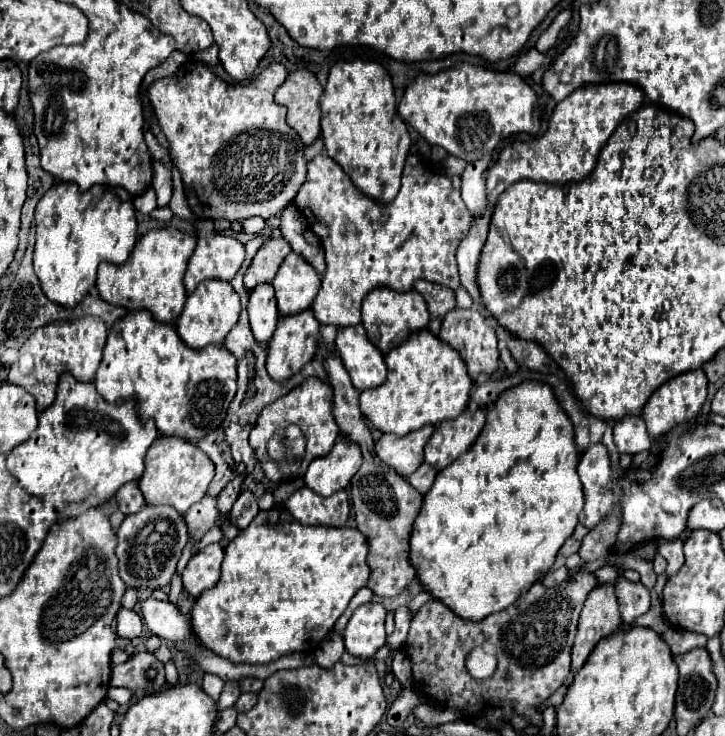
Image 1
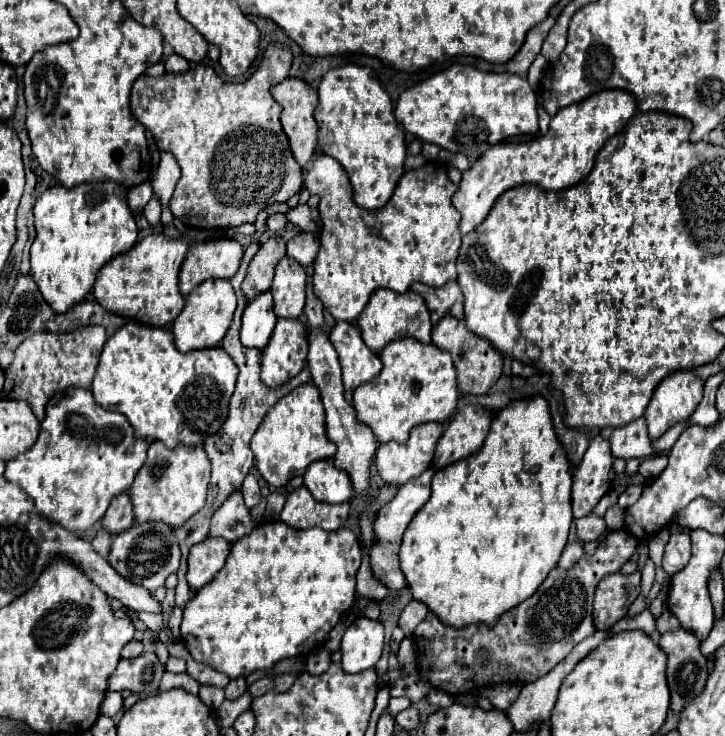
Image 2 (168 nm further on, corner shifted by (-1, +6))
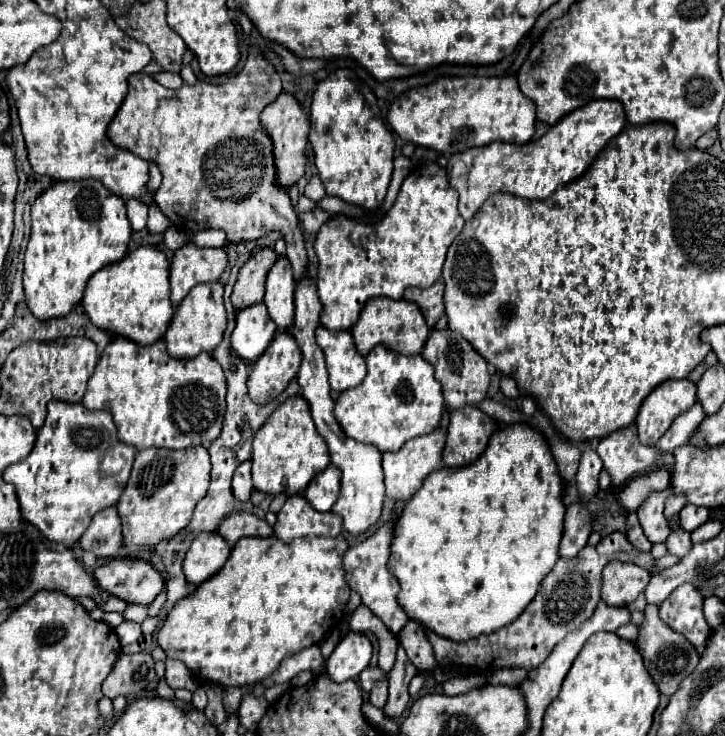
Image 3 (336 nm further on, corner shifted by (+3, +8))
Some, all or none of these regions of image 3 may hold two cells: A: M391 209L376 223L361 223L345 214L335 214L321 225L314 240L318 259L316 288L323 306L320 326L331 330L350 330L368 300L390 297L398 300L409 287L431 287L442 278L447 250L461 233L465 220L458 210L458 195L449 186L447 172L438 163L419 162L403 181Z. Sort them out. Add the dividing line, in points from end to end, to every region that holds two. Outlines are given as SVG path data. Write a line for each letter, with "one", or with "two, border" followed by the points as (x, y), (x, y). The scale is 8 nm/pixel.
A: one

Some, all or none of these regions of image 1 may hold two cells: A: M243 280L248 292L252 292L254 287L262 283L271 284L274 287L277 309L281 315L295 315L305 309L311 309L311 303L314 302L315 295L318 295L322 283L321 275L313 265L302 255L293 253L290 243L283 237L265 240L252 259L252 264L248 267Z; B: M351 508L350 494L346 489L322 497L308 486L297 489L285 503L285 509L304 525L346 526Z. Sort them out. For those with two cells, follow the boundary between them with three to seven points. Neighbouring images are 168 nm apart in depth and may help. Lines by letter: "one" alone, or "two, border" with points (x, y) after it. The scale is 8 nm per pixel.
A: two, border (291, 252), (280, 263), (271, 284)
B: one

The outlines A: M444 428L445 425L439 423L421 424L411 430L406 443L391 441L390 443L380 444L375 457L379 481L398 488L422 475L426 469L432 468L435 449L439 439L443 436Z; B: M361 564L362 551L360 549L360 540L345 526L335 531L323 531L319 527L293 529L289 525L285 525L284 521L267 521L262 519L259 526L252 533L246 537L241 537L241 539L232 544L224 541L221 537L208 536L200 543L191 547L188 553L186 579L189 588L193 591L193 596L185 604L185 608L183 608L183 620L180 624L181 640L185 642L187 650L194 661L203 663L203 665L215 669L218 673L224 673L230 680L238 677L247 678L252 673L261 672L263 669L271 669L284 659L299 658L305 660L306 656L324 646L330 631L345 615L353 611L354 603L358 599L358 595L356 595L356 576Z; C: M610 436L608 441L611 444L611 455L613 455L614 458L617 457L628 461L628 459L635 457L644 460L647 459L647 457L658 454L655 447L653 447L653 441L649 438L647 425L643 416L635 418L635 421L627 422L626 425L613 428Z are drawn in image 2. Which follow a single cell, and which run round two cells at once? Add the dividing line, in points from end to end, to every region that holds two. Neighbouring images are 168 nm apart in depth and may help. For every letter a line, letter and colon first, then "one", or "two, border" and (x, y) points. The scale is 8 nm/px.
A: one
B: two, border (232, 544), (224, 565), (212, 579), (193, 593)
C: one

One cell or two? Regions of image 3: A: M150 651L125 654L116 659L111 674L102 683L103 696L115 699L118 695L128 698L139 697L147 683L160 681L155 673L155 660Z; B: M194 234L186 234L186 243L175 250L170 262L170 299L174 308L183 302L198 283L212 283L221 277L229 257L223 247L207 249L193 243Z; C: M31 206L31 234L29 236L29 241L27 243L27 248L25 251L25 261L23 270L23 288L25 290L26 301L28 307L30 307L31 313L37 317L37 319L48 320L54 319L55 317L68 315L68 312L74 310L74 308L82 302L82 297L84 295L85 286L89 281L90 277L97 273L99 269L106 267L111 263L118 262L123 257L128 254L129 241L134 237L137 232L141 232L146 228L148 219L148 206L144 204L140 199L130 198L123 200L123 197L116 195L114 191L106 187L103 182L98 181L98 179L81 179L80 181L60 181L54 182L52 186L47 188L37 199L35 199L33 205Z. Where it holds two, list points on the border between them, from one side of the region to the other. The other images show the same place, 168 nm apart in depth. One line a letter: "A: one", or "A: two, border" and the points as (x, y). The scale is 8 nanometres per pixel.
A: one
B: one
C: two, border (125, 200), (125, 213), (130, 227), (135, 233)

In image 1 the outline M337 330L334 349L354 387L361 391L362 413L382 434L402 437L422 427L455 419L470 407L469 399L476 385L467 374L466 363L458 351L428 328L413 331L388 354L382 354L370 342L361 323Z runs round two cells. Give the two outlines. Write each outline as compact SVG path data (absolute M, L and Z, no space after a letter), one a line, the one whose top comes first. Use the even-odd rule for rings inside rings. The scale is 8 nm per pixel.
M361 323L337 330L334 349L354 387L362 392L385 383L388 373L385 354L370 342Z
M428 328L413 331L413 334L402 339L398 346L385 354L388 373L385 383L379 387L366 389L359 397L360 409L365 417L370 420L375 429L382 434L405 436L425 426L437 426L444 420L455 419L470 407L469 399L475 385L470 374L467 374L466 363L461 355L434 335Z

